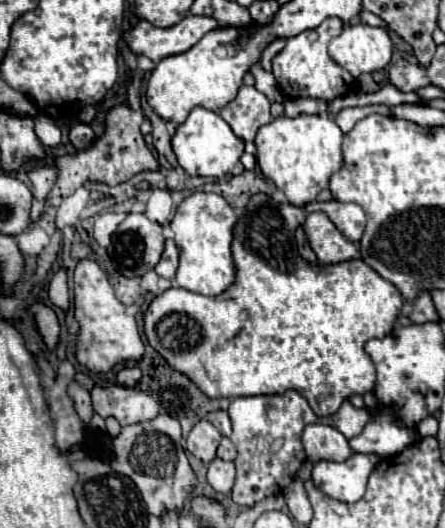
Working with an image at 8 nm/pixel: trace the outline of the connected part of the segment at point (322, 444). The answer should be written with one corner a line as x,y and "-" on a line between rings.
308,424
302,432
302,444
310,462
344,462
352,456
350,444
336,428
326,424

